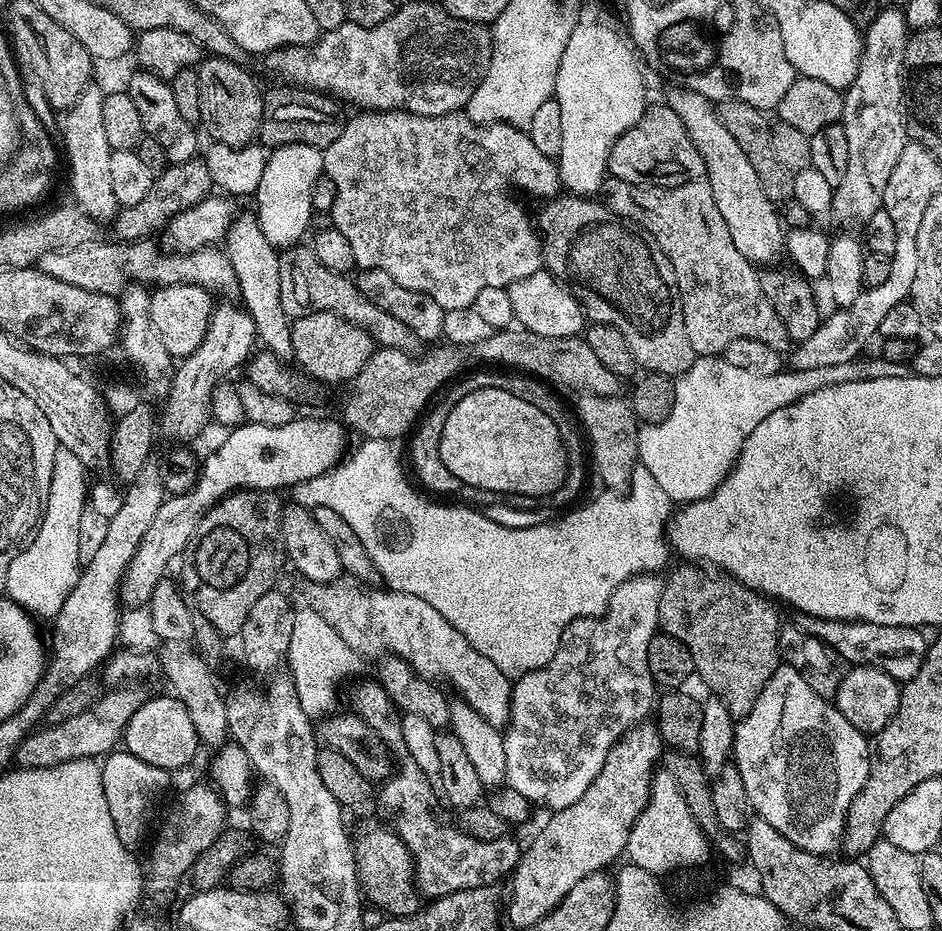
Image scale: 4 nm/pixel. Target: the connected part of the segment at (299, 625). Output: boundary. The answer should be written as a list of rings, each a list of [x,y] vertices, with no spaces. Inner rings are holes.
[[[307,606],[296,608],[294,634],[290,634],[286,668],[292,671],[290,679],[296,688],[298,702],[302,702],[302,708],[310,718],[324,718],[337,711],[336,691],[343,680],[361,675],[360,664],[362,657],[350,650],[346,642],[342,642],[338,630],[334,630],[334,626],[330,626],[322,614]]]

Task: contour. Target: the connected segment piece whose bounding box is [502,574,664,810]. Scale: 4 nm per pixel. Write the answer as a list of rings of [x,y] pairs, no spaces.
[[[645,574],[643,576],[634,576],[632,579],[622,582],[622,586],[610,598],[608,611],[603,616],[583,616],[574,622],[570,622],[570,626],[562,634],[554,658],[550,658],[550,662],[546,666],[528,672],[513,683],[510,714],[508,715],[507,725],[502,732],[506,750],[505,781],[507,787],[513,788],[519,794],[524,795],[531,805],[545,804],[548,810],[574,806],[574,802],[578,802],[578,798],[582,798],[582,794],[586,794],[590,782],[594,782],[594,778],[598,778],[598,770],[602,770],[602,766],[606,766],[606,756],[610,754],[610,750],[635,724],[641,723],[647,717],[644,716],[647,712],[649,715],[653,711],[658,700],[658,685],[652,681],[650,666],[646,662],[646,650],[650,650],[650,638],[656,635],[660,628],[658,606],[662,598],[664,580],[658,577],[659,575],[656,574]]]

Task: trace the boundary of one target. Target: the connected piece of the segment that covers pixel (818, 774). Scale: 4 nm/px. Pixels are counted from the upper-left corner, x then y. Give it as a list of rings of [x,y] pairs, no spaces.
[[[786,663],[774,670],[750,714],[735,721],[731,759],[738,774],[742,774],[751,811],[766,818],[766,822],[770,822],[778,834],[790,838],[796,848],[827,857],[832,854],[828,852],[841,847],[850,802],[854,802],[870,774],[870,740],[842,718],[831,699],[825,698],[817,689],[816,693],[804,675],[801,669]]]

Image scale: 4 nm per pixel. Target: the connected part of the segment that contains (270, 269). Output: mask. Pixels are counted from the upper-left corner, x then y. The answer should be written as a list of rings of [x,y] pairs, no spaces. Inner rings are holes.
[[[244,214],[237,215],[232,221],[228,235],[222,241],[223,251],[228,253],[228,261],[236,275],[236,288],[240,292],[239,299],[242,301],[244,311],[250,314],[250,318],[256,327],[257,341],[267,351],[273,352],[276,359],[285,362],[291,361],[294,357],[294,346],[292,345],[292,326],[290,317],[286,310],[282,310],[282,282],[280,281],[280,265],[282,263],[281,253],[273,247],[272,243],[267,241],[266,234],[262,234],[262,226],[255,218],[255,215]]]

